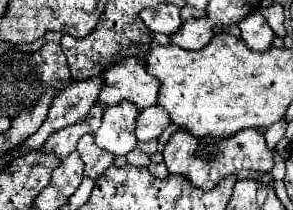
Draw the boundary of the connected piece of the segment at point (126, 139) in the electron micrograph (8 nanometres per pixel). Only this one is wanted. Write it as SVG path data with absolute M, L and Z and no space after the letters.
M122 101L116 107L108 107L104 111L104 119L100 129L96 131L96 145L110 151L112 155L126 155L138 143L134 135L136 117L140 111L132 105L132 101Z

